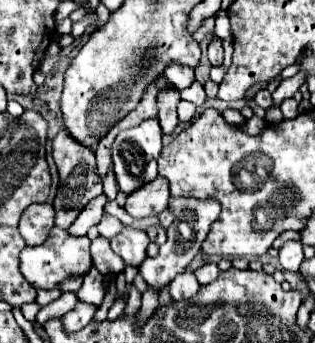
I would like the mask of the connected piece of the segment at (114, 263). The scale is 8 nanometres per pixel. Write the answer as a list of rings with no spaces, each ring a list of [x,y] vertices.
[[[96,238],[92,240],[92,260],[94,260],[94,268],[100,274],[120,274],[124,270],[124,260],[120,260],[120,256],[116,256],[110,250],[110,242],[106,238]]]

